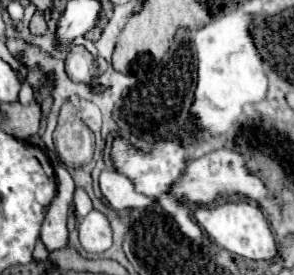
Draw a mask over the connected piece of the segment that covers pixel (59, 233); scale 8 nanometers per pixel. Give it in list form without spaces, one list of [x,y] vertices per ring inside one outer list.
[[[59,165],[55,169],[55,181],[57,181],[57,195],[53,197],[47,217],[41,225],[41,239],[49,251],[61,249],[67,245],[67,217],[69,217],[69,205],[73,201],[75,183],[67,169]]]

